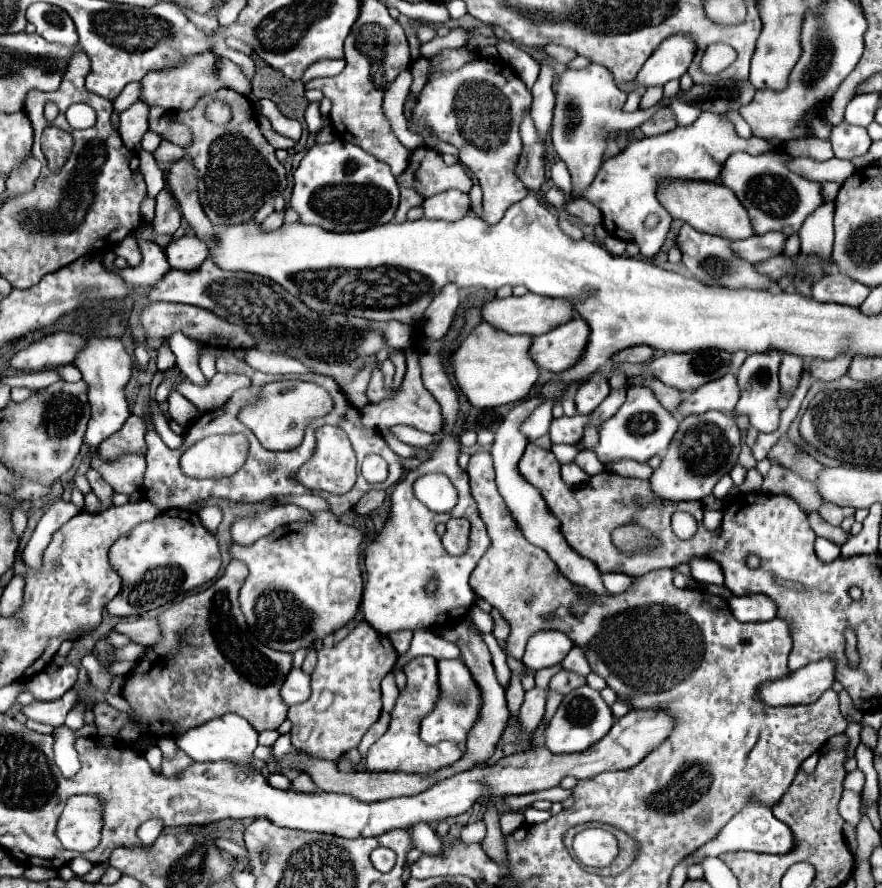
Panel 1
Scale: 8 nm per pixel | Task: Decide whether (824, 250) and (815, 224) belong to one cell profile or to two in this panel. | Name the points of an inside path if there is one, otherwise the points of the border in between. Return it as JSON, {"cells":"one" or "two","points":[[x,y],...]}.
{"cells":"one","points":[[825,237]]}

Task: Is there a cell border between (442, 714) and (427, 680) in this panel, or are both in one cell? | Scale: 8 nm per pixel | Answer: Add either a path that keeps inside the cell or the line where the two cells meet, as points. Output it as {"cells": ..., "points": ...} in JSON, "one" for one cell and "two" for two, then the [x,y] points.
{"cells":"two","points":[[437,661],[439,698],[438,701],[435,701],[434,709],[431,709],[431,712],[422,718],[419,729]]}

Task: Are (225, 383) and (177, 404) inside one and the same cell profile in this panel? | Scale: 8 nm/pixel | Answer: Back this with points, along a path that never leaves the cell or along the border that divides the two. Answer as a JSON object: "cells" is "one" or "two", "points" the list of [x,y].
{"cells":"two","points":[[175,390],[190,400],[201,413]]}

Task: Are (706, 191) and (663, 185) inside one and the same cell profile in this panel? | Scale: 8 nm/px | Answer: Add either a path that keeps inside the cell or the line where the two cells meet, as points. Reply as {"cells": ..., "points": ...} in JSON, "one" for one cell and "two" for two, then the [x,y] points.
{"cells":"one","points":[[693,195]]}

